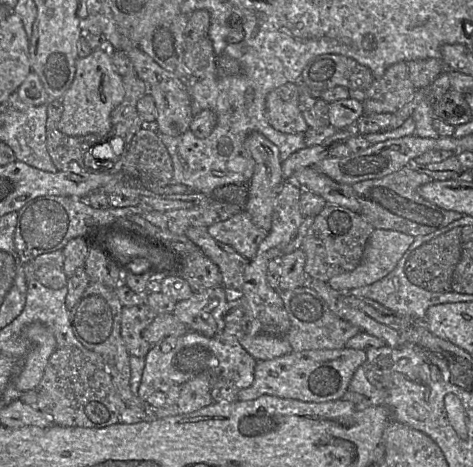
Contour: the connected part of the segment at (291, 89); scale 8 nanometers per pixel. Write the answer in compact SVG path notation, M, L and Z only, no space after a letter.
M288 82L268 93L266 118L276 130L298 134L309 129L299 109L299 83Z

